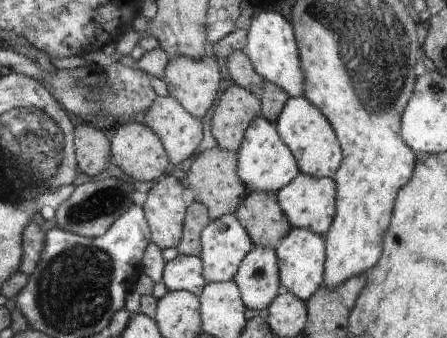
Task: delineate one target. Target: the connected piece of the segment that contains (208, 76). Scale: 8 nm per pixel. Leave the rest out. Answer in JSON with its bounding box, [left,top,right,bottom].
[163,53,220,119]

